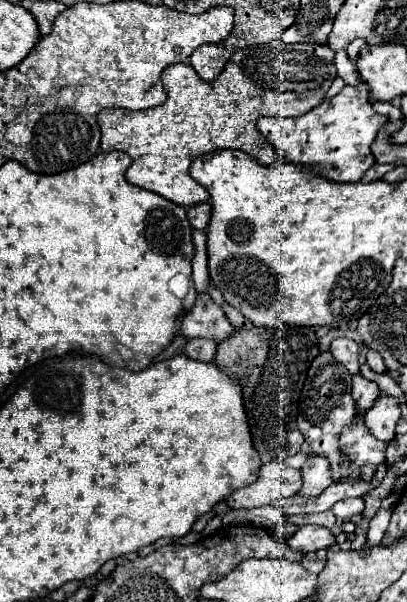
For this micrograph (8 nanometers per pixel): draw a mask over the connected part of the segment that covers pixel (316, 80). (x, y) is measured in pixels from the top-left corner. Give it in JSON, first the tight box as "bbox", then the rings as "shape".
{"bbox":[97,40,337,208],"shape":[[[275,40],[267,46],[251,46],[235,52],[227,66],[223,68],[223,72],[213,82],[203,82],[189,64],[167,66],[161,74],[163,88],[167,90],[165,104],[139,112],[107,108],[97,116],[97,122],[101,126],[101,152],[123,150],[131,156],[133,162],[126,172],[126,179],[133,186],[151,190],[185,208],[195,206],[199,202],[207,202],[209,193],[189,174],[191,160],[211,150],[235,148],[251,154],[259,164],[271,166],[275,162],[275,148],[257,130],[257,118],[261,116],[295,118],[315,108],[325,98],[327,90],[331,88],[337,76],[333,58],[335,52],[325,44],[295,44],[295,48],[291,50],[283,42]]]}

